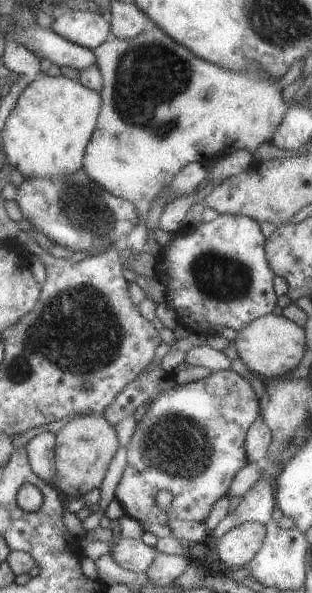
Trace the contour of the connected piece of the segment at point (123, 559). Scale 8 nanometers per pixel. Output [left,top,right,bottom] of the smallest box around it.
[109,538,156,573]

